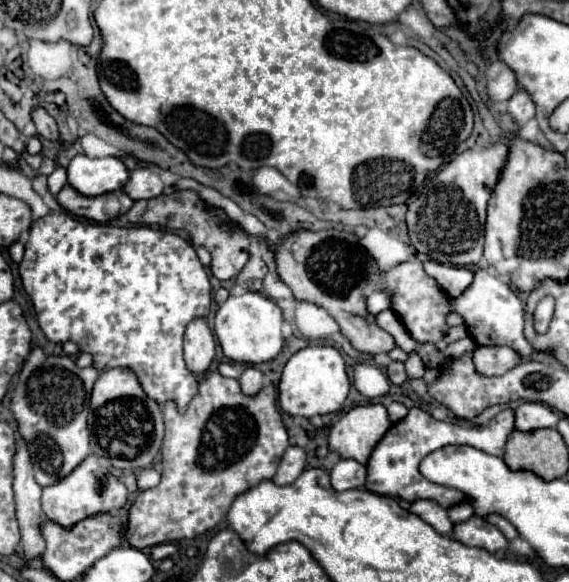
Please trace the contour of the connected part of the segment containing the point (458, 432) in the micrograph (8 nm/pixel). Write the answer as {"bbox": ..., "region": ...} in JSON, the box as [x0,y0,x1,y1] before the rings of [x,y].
{"bbox":[366,407,514,509],"region":[[[412,407],[404,419],[394,423],[388,433],[380,439],[380,443],[374,447],[370,459],[368,459],[368,479],[366,479],[366,489],[378,495],[386,497],[400,497],[406,501],[418,501],[418,499],[432,499],[444,509],[454,507],[466,499],[466,495],[458,489],[446,489],[442,485],[430,483],[426,477],[420,475],[418,465],[420,461],[446,445],[470,445],[474,449],[480,449],[484,453],[502,457],[504,455],[504,445],[508,435],[514,431],[514,409],[504,409],[500,411],[494,419],[488,423],[478,426],[465,426],[461,423],[452,423],[434,419],[430,413],[426,413],[420,407]]]}

